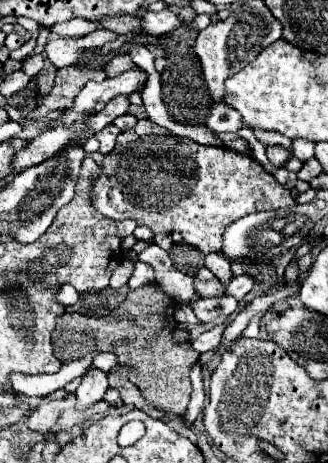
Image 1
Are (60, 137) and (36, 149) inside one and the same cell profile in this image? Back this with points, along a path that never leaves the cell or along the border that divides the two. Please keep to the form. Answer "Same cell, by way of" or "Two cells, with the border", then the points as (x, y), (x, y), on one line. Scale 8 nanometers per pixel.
Same cell, by way of (48, 144)

